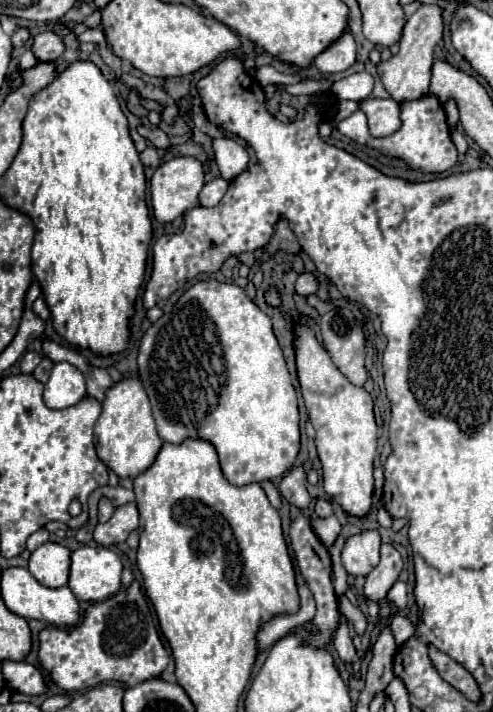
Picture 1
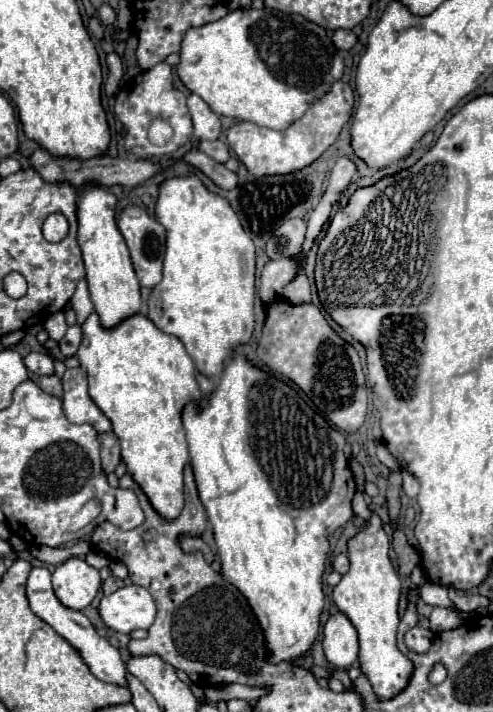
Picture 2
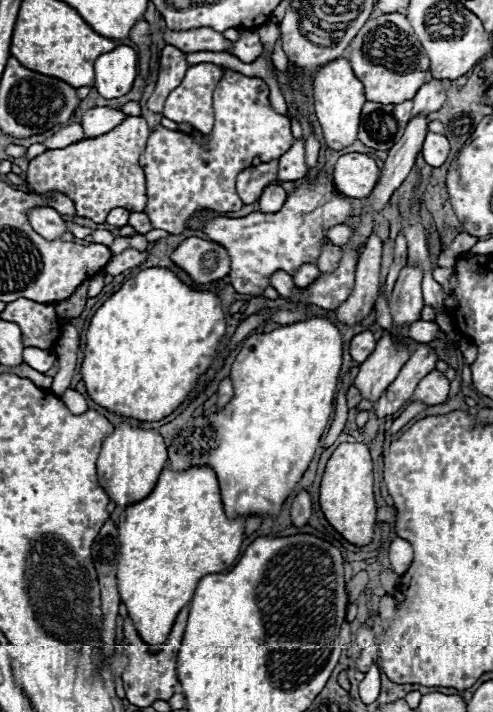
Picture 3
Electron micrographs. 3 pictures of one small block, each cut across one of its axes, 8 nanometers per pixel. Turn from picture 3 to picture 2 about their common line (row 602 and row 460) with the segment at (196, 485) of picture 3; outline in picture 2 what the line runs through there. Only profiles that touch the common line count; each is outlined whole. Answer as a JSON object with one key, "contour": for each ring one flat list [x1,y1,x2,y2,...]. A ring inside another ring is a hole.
{"contour":[[92,312,82,324,82,342,76,352,76,358,80,360,80,366,88,374,90,398,112,422,114,434,120,440,122,460,126,462,128,472,146,492,156,512,166,520,174,520,184,506,182,472,184,466,188,464,188,444,182,428,182,408,190,400,200,402,202,396,198,390,198,382,194,378,196,376,194,362,184,350,184,344,176,336,164,334,160,328,156,328,156,324,148,316,140,312,130,318,124,318,120,324,108,330,100,324,100,316]]}

